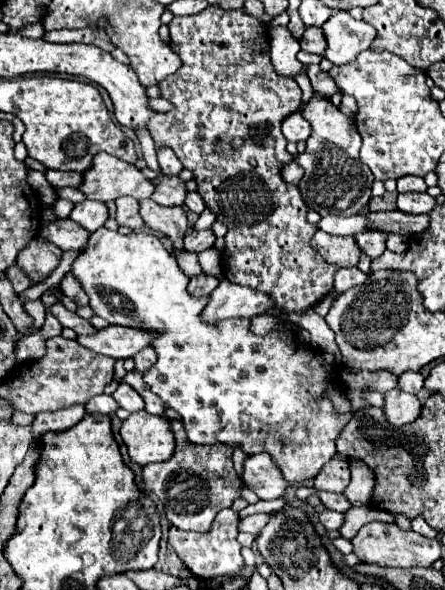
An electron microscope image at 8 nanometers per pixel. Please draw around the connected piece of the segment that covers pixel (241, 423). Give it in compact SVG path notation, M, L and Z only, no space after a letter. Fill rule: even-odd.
M102 226L90 234L88 250L74 260L72 272L90 296L90 308L96 316L110 324L156 334L150 346L156 350L158 360L144 372L144 382L168 408L174 408L182 416L182 424L192 444L222 442L244 454L266 452L272 456L284 480L290 486L298 486L314 478L320 468L336 456L336 438L342 428L360 408L370 406L364 400L366 388L344 386L338 378L342 368L338 364L328 364L320 350L310 348L300 338L280 338L276 330L266 336L256 336L250 330L250 318L228 318L214 324L206 322L200 312L208 304L208 296L194 298L188 294L186 286L190 278L178 268L174 254L170 254L150 232L140 230L122 236ZM326 390L338 390L352 404L350 412L338 414Z

